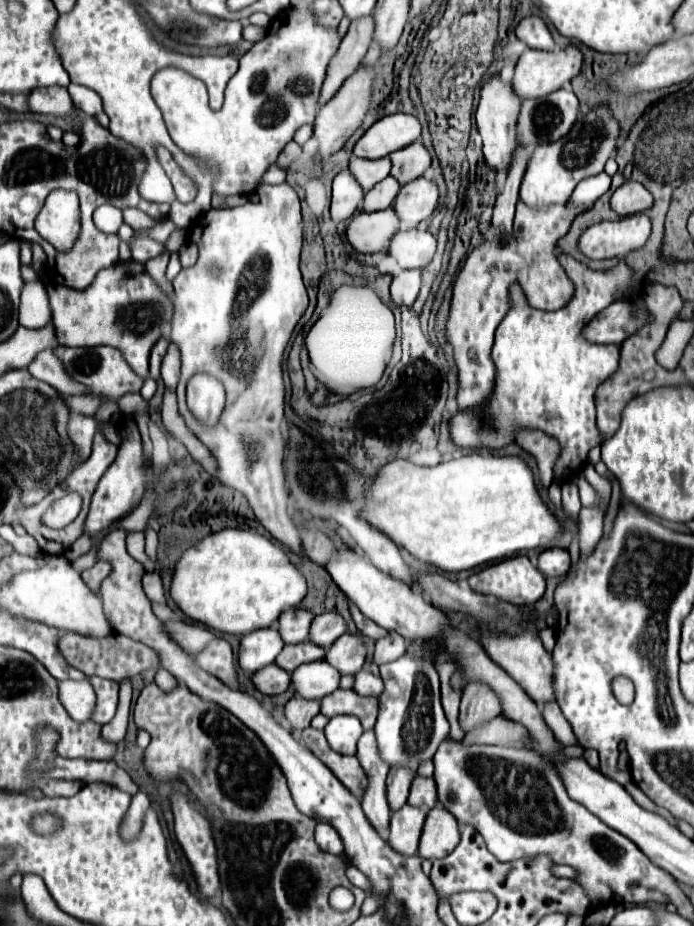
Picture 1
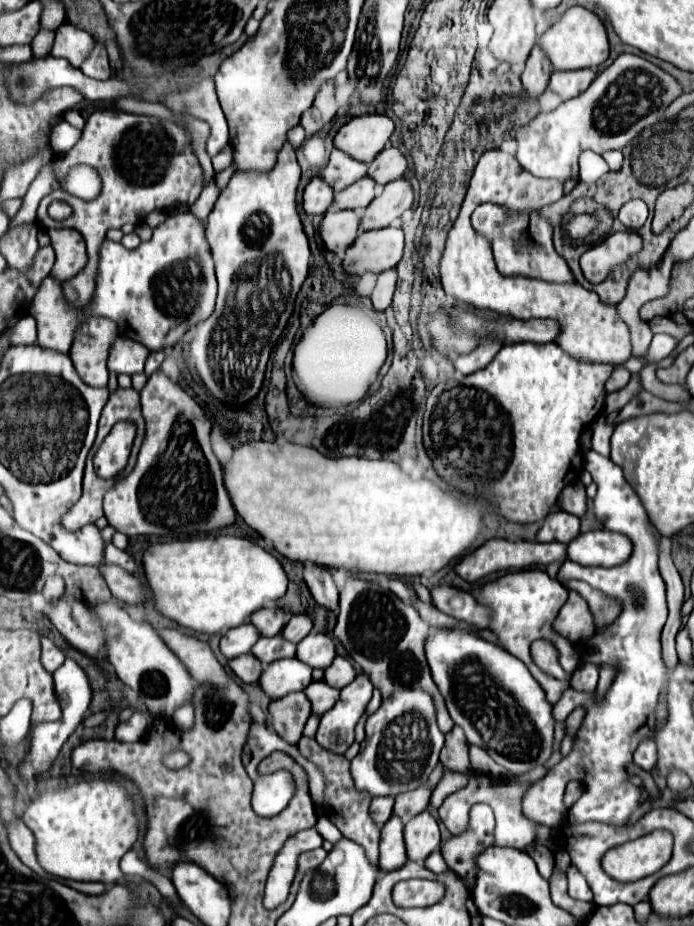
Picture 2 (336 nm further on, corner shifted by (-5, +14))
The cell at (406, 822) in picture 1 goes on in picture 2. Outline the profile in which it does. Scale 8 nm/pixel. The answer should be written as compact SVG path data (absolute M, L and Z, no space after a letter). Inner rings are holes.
M391 816L391 820L381 830L379 868L381 872L393 872L393 868L401 868L405 862L407 854L403 842L403 822L397 816Z

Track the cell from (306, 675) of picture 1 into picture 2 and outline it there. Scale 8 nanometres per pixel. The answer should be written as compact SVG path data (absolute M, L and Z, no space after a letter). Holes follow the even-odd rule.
M297 658L277 660L261 672L259 686L269 698L281 698L291 692L305 690L311 682L311 670L313 668L309 668Z

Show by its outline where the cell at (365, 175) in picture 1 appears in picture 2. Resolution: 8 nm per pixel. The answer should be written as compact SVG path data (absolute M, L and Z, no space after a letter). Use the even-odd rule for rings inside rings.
M335 148L329 156L327 166L317 176L321 180L325 180L327 184L331 184L331 188L335 188L335 192L341 192L341 188L357 182L365 174L367 174L367 164L353 160L351 156L347 156L345 152L339 152Z

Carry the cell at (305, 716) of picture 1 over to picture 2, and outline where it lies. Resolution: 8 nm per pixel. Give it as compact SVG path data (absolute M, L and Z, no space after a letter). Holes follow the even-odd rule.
M293 692L279 700L271 700L269 714L275 732L289 744L297 744L311 716L311 704L303 692Z

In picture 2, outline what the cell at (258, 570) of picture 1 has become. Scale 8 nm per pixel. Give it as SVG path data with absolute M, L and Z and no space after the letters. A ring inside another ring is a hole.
M225 534L153 544L143 554L143 572L147 586L153 592L155 610L165 618L175 620L179 626L205 634L223 634L229 628L245 624L255 610L263 608L263 600L279 600L287 592L285 570L273 554L245 538Z

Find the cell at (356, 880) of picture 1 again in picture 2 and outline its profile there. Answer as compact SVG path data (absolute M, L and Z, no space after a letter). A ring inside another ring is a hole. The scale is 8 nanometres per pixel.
M321 816L321 818L317 820L315 830L317 830L325 840L329 840L331 844L333 844L333 842L337 842L337 840L341 838L341 832L337 830L337 826L335 826L335 824L331 824L325 816Z

